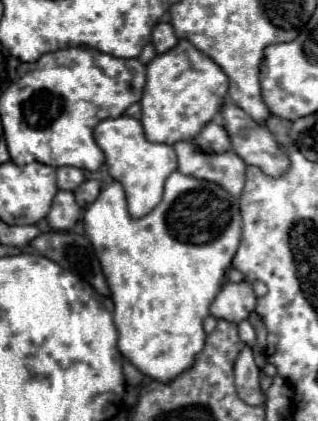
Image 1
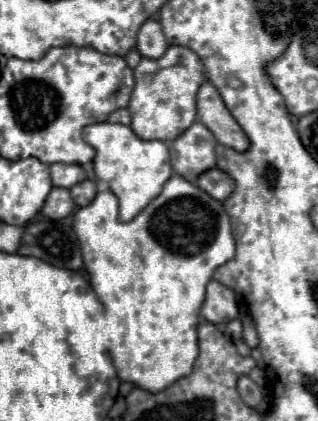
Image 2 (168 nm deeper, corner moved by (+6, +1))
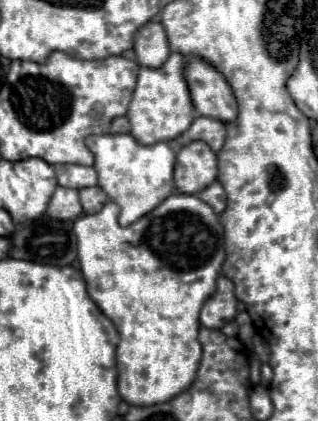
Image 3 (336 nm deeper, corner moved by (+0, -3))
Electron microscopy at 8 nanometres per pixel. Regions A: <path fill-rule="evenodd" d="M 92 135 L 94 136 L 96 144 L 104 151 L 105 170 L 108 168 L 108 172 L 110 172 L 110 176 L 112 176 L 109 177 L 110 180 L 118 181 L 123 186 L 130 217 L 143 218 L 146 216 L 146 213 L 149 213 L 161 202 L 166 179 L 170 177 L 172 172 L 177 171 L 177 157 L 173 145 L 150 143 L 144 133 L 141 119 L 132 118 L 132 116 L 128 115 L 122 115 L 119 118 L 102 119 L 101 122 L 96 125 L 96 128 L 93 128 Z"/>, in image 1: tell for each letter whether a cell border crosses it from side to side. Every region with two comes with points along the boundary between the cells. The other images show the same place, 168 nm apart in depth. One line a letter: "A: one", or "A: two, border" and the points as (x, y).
A: one

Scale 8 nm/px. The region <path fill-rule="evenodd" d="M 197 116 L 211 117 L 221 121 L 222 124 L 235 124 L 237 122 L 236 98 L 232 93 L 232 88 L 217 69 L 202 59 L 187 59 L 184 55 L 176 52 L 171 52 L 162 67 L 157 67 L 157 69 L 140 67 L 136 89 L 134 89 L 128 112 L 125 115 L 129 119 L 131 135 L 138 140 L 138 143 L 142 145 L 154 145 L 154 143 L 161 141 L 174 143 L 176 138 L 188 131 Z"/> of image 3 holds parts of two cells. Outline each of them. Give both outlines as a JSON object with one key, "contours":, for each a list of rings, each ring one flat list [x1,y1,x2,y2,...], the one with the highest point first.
{"contours":[[[171,52,162,67,157,69,140,67,136,89,125,115,129,119,131,135,138,143,142,145,154,145,161,141,174,143,176,138,188,131,194,119,197,119,197,111,192,104,190,89,186,82,187,67,188,59,176,52]],[[189,58,185,76,197,116,211,117,222,124,237,122,236,98,217,69,202,59]]]}

